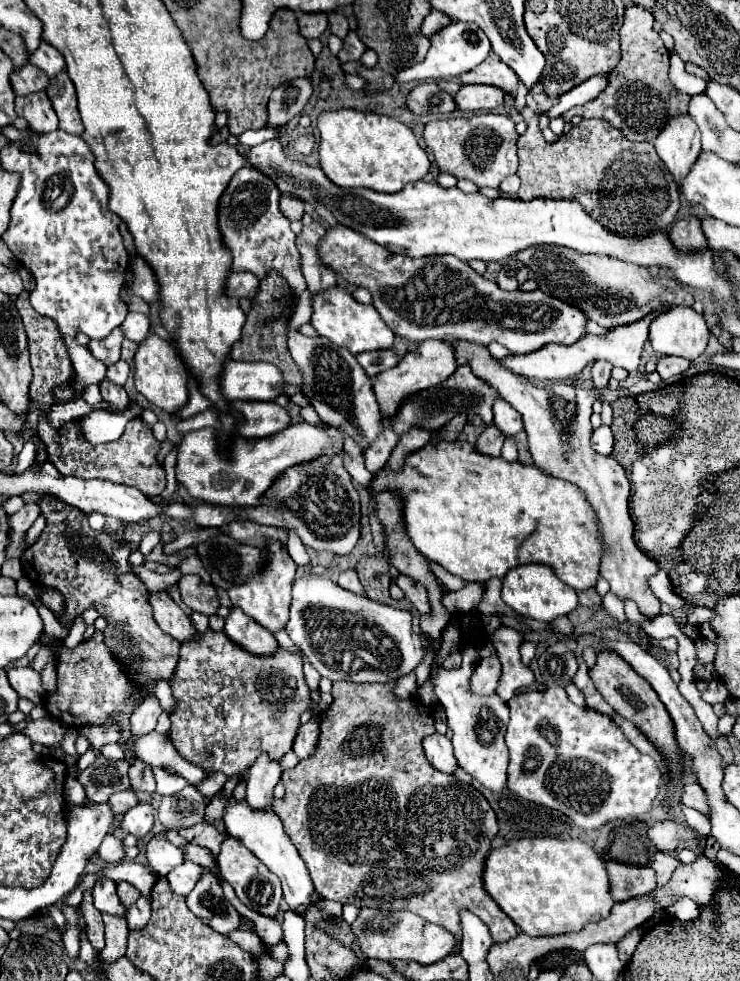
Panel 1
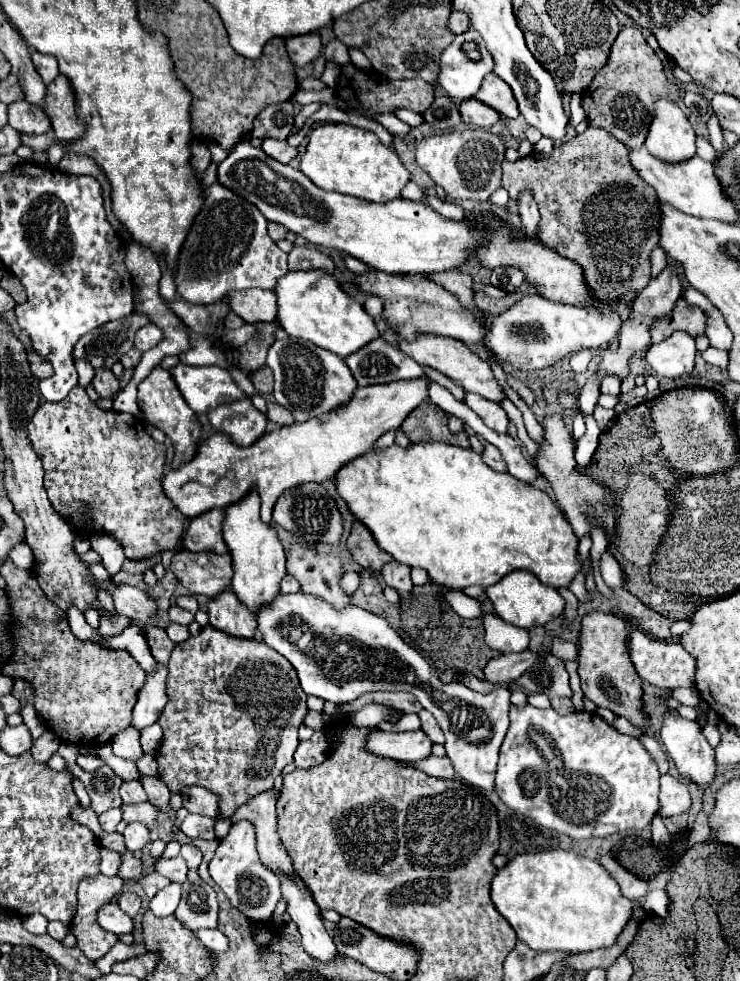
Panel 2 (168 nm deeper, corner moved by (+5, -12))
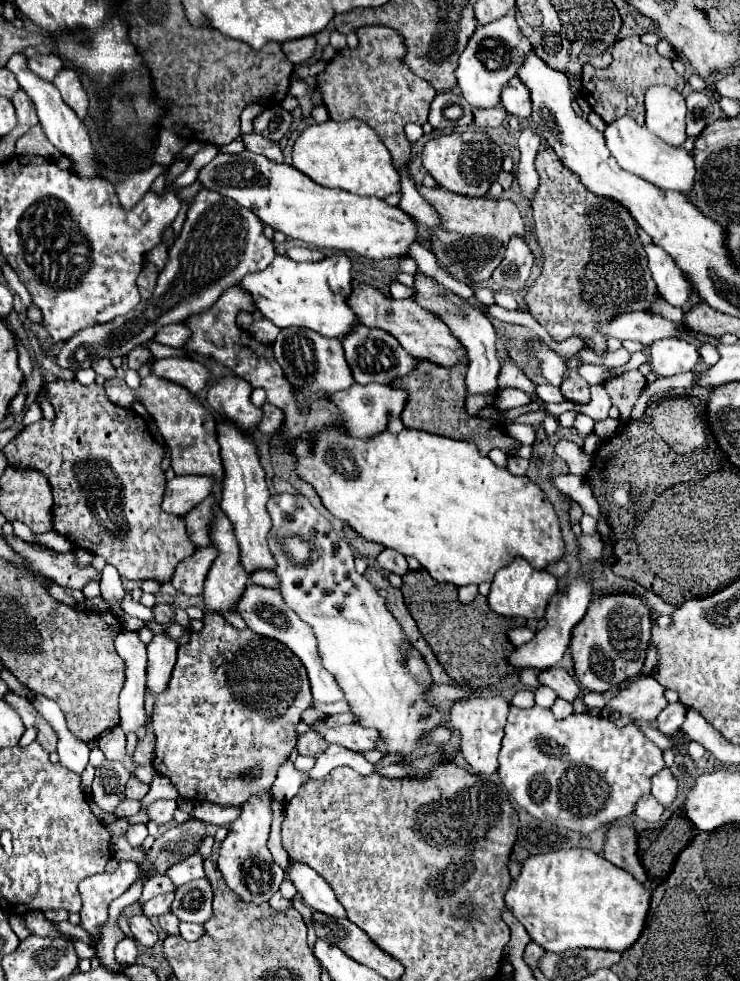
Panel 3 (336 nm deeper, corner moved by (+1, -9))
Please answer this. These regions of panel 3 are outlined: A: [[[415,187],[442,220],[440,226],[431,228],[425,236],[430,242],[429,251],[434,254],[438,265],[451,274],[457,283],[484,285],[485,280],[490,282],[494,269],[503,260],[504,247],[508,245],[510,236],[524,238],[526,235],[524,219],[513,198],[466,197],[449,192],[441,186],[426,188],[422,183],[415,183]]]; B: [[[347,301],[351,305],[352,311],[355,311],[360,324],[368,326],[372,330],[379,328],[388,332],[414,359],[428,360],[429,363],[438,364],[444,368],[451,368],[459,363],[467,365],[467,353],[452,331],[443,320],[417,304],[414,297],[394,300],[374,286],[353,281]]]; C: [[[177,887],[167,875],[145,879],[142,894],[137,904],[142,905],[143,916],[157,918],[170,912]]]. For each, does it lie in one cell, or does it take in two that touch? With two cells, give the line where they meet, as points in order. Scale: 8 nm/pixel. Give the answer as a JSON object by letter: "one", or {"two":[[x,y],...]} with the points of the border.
{"A":"one","B":"one","C":{"two":[[174,893],[159,893],[142,905]]}}

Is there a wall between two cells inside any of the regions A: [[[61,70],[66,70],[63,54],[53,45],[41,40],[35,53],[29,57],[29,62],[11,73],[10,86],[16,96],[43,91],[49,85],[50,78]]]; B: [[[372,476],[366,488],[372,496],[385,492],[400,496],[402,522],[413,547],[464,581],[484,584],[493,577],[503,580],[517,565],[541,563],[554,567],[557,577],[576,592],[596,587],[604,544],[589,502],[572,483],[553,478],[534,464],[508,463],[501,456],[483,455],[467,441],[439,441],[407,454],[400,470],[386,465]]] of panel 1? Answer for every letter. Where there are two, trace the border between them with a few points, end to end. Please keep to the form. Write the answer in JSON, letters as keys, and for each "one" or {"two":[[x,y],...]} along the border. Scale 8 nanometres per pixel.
{"A":{"two":[[28,63],[30,62],[37,66],[49,78]]},"B":"one"}

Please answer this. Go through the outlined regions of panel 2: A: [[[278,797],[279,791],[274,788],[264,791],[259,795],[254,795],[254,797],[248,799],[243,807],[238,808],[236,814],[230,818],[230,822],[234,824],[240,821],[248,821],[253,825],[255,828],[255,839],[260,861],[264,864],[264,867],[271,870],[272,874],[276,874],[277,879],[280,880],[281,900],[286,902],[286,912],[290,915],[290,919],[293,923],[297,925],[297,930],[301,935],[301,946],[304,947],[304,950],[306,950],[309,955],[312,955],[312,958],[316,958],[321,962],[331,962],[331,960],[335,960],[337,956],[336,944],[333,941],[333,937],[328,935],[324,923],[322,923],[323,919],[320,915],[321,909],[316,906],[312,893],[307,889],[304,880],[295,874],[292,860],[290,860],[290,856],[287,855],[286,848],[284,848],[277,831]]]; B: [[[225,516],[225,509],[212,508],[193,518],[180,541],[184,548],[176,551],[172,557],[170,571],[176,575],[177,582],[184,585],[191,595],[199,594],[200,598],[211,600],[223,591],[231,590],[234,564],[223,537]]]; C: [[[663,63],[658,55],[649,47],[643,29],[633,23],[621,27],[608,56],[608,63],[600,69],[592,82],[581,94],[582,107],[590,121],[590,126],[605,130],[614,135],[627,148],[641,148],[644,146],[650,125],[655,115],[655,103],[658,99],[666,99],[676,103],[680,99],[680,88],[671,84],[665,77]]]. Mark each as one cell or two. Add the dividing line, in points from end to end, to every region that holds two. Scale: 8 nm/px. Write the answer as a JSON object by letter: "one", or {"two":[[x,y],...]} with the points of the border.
{"A":{"two":[[271,870],[280,869],[291,876],[294,873]]},"B":{"two":[[184,548],[193,551],[212,550],[218,553],[228,553]]},"C":"one"}

